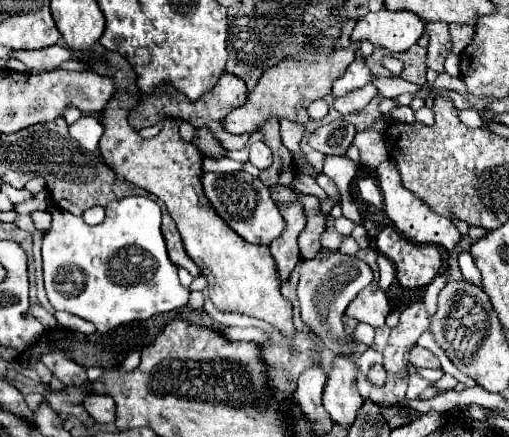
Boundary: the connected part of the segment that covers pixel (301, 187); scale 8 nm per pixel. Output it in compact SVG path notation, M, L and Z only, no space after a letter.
M297 172L295 178L293 178L293 190L297 194L313 194L317 198L323 200L323 196L327 196L315 182L315 178L311 178L309 174L303 174L303 172Z

